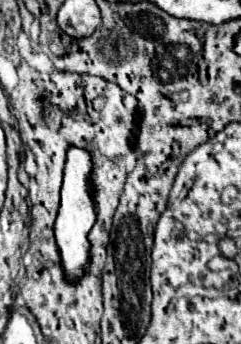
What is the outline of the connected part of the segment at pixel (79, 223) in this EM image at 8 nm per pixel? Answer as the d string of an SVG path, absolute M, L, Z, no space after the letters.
M68 146L66 164L64 164L64 180L62 180L62 190L60 190L60 206L58 206L58 216L54 222L54 236L56 236L60 266L62 266L66 282L70 284L78 282L86 274L86 270L90 270L88 234L96 222L94 184L90 180L92 170L94 170L94 162L90 158L90 152L78 146Z

